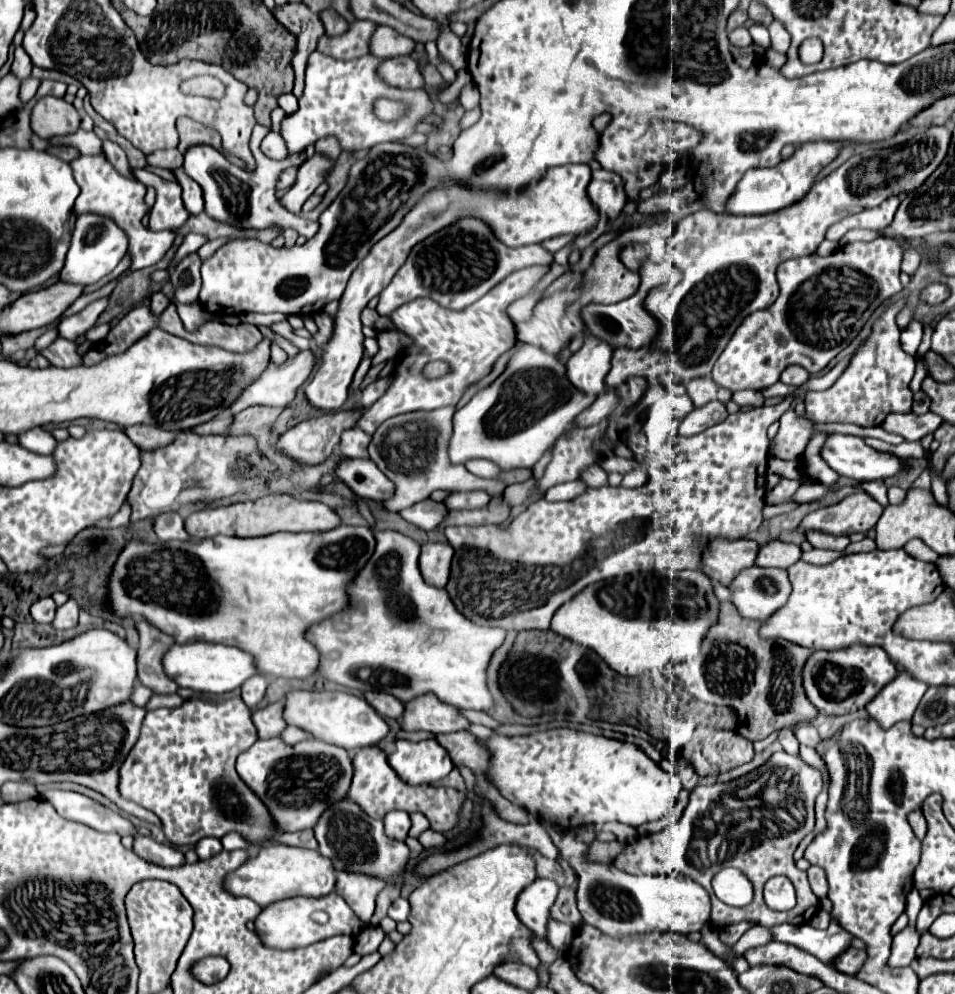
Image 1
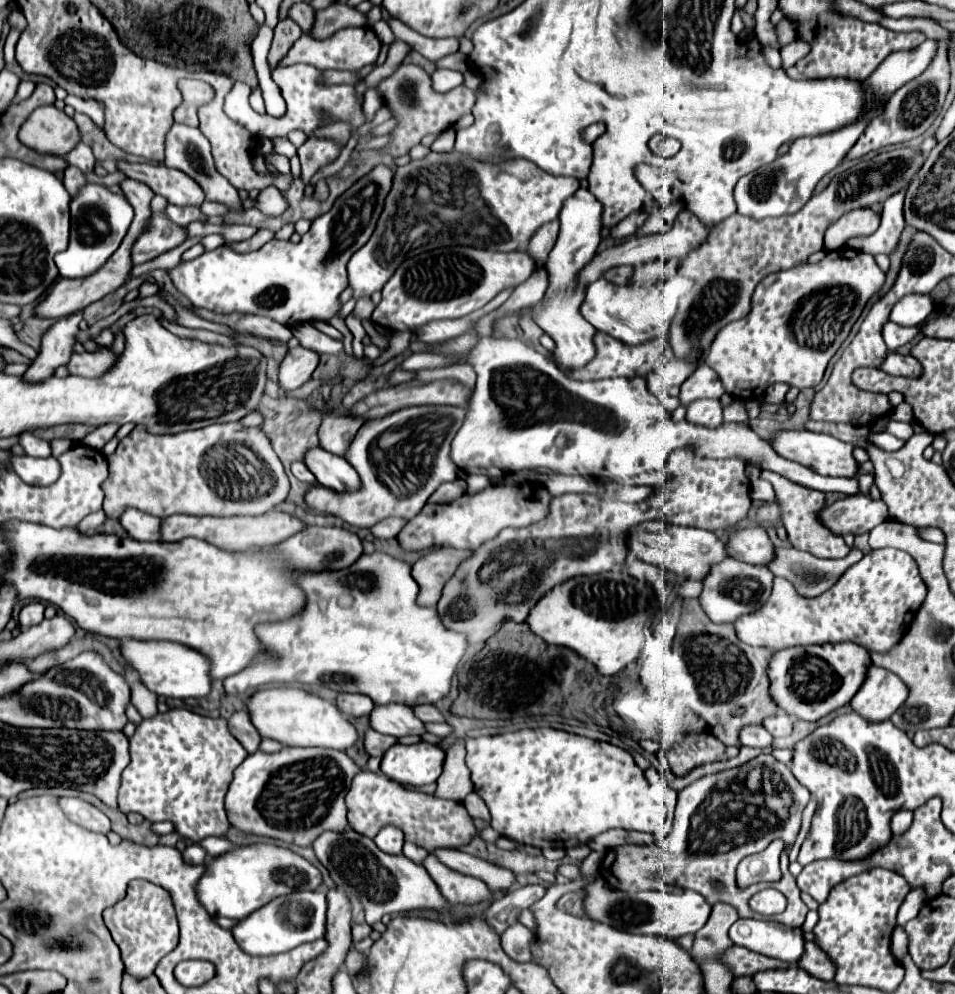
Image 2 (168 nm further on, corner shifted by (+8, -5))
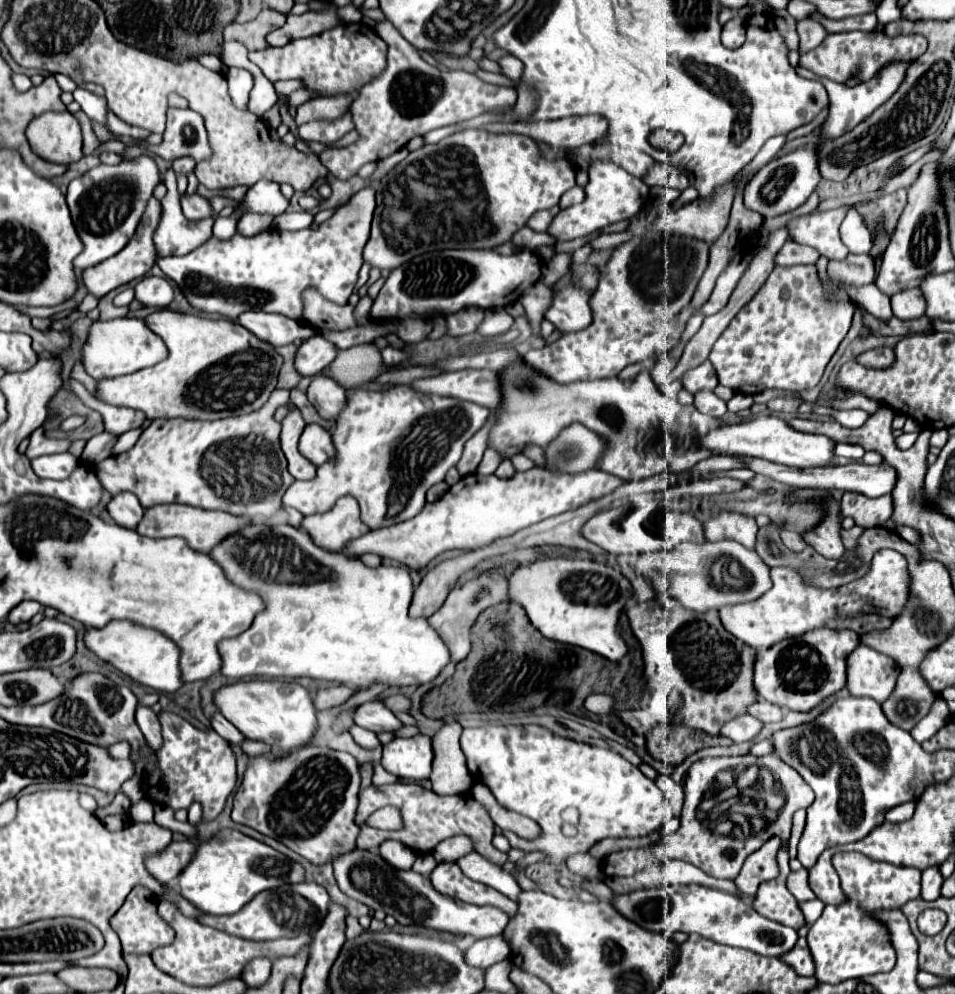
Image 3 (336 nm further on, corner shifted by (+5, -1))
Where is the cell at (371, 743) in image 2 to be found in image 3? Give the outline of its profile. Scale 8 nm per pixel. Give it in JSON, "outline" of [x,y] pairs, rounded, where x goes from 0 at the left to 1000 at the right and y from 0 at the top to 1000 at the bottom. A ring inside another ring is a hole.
{"outline":[[[371,729],[371,731],[366,733],[366,739],[369,739],[369,741],[371,741],[371,745],[373,745],[377,752],[381,752],[381,754],[392,754],[392,752],[398,752],[398,745],[396,745],[394,737],[390,737],[390,735],[381,733],[381,731]]]}

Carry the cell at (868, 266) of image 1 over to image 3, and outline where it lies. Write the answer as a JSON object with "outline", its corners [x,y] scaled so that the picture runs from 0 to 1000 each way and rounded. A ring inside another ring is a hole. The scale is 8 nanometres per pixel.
{"outline":[[[888,257],[882,263],[867,263],[867,281],[875,287],[875,299],[867,299],[854,267],[831,267],[831,269],[810,269],[802,285],[796,289],[796,293],[787,299],[785,305],[781,305],[773,317],[764,323],[764,327],[758,331],[758,335],[752,339],[752,343],[746,349],[743,363],[752,375],[752,383],[769,393],[792,397],[800,391],[827,391],[827,393],[842,393],[850,391],[859,385],[863,369],[875,355],[880,343],[886,339],[892,317],[896,313],[894,301],[888,297],[888,287],[909,287],[915,283],[917,271],[915,261],[911,257]]]}

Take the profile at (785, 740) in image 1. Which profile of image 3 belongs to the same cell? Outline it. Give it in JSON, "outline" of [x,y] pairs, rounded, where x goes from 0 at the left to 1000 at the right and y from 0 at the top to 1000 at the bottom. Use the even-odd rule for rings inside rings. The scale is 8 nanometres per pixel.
{"outline":[[[777,719],[777,721],[771,721],[766,727],[762,727],[756,739],[764,741],[769,747],[779,747],[779,745],[787,745],[798,735],[798,731],[800,729],[792,721]]]}

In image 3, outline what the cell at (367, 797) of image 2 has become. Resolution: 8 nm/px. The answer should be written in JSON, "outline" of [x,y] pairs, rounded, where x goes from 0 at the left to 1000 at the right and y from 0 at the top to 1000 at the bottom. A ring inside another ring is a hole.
{"outline":[[[410,788],[410,790],[387,790],[383,794],[377,794],[375,798],[375,814],[373,814],[373,828],[377,832],[377,840],[375,840],[375,852],[381,854],[394,854],[402,844],[417,844],[419,848],[425,848],[429,854],[434,854],[436,858],[450,858],[454,856],[454,852],[475,840],[490,840],[501,858],[507,860],[509,864],[515,864],[517,868],[528,870],[532,866],[532,860],[521,856],[515,850],[515,840],[517,840],[517,828],[513,824],[513,820],[509,818],[509,814],[496,806],[490,798],[488,800],[471,800],[471,802],[461,802],[454,800],[454,796],[448,796],[444,792],[440,792],[438,788]],[[398,812],[417,812],[419,820],[421,820],[421,828],[423,832],[417,836],[400,836],[400,834],[392,834],[387,830],[383,830],[383,824]]]}

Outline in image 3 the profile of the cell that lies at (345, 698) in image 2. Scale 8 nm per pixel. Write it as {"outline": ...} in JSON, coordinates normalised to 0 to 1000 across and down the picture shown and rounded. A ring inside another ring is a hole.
{"outline":[[[354,689],[354,691],[346,691],[346,693],[333,695],[331,701],[329,701],[329,707],[331,707],[333,715],[341,715],[341,713],[350,713],[350,711],[362,707],[371,697],[373,697],[373,693]]]}

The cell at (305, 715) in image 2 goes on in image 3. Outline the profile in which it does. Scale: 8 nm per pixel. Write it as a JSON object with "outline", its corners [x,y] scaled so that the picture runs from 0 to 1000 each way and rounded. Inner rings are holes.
{"outline":[[[251,685],[226,697],[226,709],[260,743],[276,745],[293,756],[323,749],[333,735],[333,715],[327,699],[308,685]]]}

